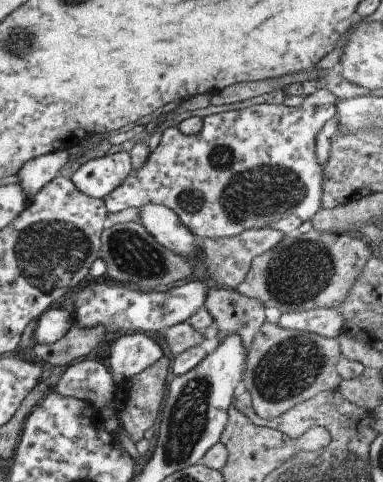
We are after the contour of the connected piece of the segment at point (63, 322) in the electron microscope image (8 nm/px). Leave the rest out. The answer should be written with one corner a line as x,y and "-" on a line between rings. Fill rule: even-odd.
53,308
53,310
39,316
35,321
37,328
34,330
33,339
43,345
56,342
76,324
73,314
67,310
61,310
61,308

